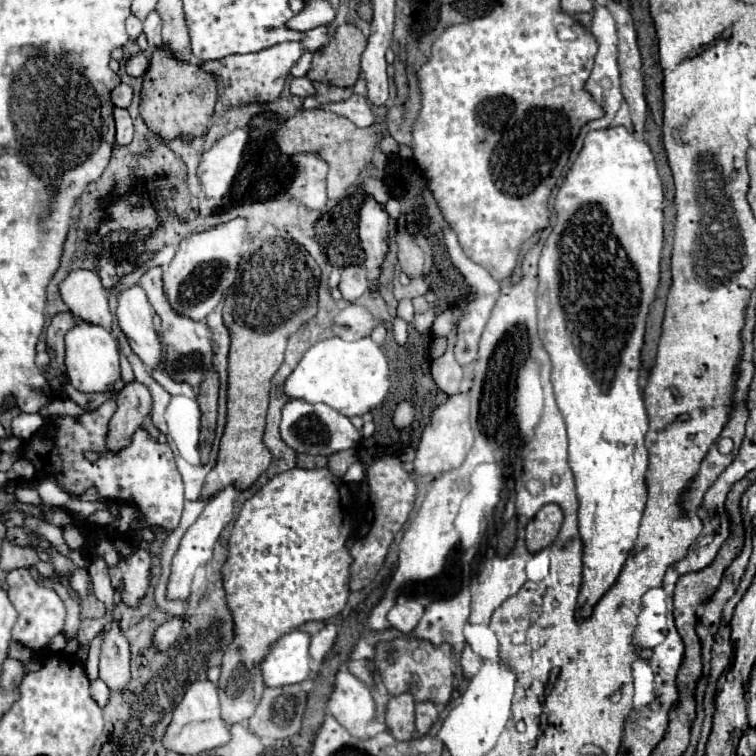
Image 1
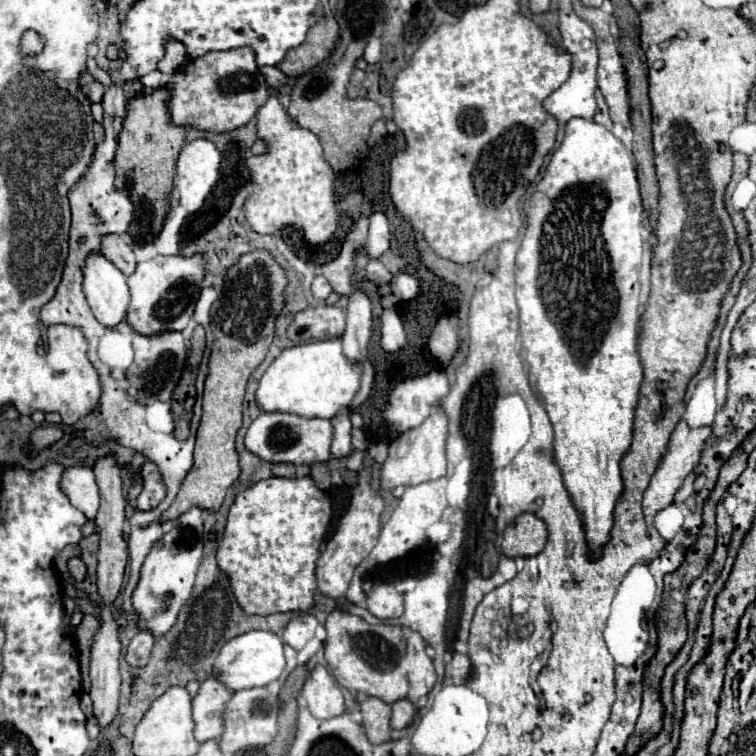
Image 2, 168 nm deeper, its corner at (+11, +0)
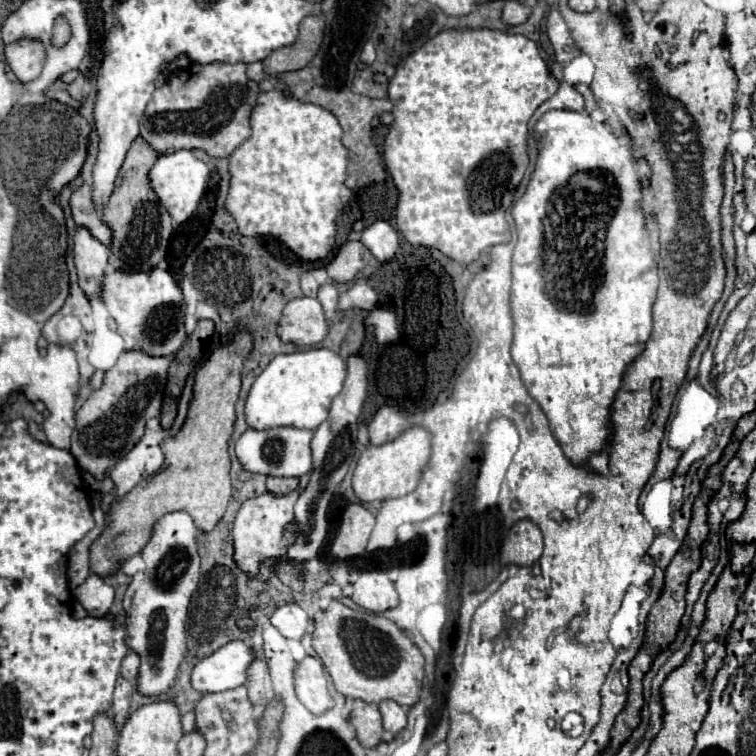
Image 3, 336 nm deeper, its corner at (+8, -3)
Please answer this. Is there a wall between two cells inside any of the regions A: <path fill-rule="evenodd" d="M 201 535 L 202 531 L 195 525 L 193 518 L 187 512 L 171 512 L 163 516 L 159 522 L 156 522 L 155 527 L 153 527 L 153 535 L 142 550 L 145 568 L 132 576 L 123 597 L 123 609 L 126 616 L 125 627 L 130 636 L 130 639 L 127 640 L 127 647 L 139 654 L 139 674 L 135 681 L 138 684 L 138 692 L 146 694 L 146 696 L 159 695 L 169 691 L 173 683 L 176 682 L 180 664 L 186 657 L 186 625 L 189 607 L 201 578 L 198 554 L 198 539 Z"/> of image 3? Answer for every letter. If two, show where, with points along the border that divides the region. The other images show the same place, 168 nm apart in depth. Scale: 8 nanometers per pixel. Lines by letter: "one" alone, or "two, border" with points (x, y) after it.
A: one

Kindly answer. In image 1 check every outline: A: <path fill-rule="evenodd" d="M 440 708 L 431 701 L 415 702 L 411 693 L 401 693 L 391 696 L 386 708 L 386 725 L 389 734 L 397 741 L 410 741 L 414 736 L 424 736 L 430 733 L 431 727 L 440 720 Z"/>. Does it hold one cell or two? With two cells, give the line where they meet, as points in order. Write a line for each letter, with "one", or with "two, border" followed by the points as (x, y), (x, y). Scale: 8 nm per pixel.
A: two, border (416, 702), (414, 724), (417, 734)

